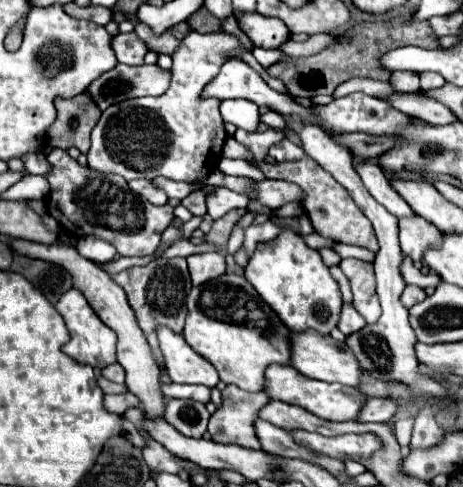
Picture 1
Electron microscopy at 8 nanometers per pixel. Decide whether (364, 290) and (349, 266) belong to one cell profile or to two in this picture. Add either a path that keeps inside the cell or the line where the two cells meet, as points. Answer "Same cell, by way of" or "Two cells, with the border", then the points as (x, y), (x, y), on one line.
Same cell, by way of (366, 274)

